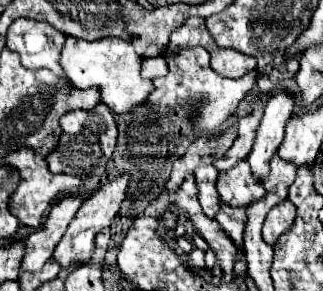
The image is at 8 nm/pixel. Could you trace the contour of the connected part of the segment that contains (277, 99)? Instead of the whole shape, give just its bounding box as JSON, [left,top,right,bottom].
[247,91,295,179]

